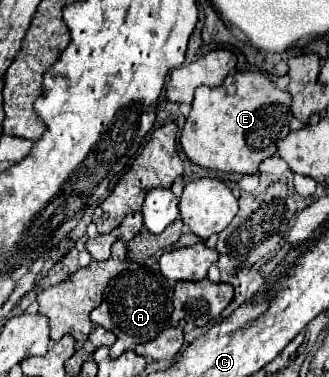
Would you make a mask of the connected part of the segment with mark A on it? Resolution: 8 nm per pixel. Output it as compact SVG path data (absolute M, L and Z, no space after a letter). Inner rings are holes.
M143 260L133 262L131 266L139 266L137 270L125 270L117 274L103 296L99 308L91 312L91 322L95 326L103 326L117 336L117 342L111 348L111 358L119 358L123 352L133 350L137 344L153 340L169 328L171 312L173 312L173 282L169 282L157 266L149 266Z

